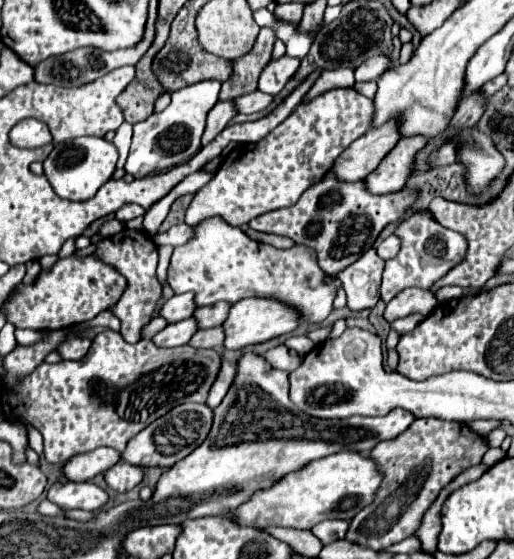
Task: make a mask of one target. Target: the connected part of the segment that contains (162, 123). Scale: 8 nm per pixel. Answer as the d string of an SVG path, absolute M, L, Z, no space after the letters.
M214 80L180 88L172 92L172 102L166 110L156 112L150 118L134 124L134 136L126 160L126 172L130 172L134 178L144 178L188 162L200 150L200 138L204 132L206 114L218 102L218 92L220 92L220 82Z

